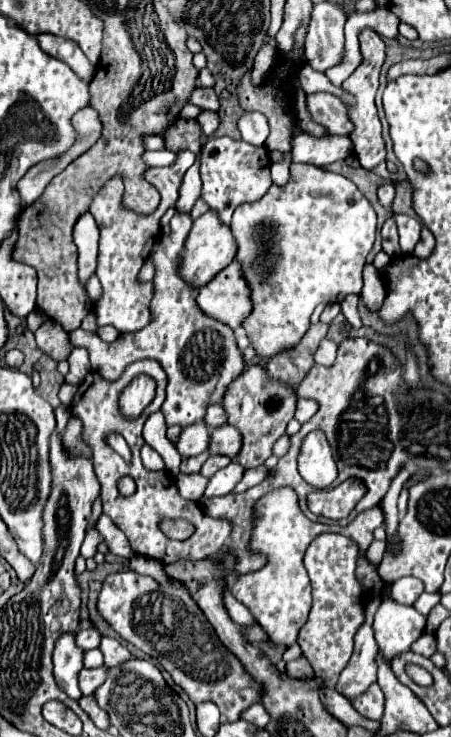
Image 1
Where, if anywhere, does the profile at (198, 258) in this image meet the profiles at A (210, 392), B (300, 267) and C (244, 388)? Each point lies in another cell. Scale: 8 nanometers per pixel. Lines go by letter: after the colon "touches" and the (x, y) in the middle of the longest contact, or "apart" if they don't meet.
A: touches (179, 261)
B: touches (235, 242)
C: apart

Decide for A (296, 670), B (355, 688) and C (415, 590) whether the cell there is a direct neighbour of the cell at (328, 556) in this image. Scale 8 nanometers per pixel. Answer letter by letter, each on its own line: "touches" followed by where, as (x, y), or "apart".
A: touches (310, 665)
B: touches (353, 641)
C: apart

